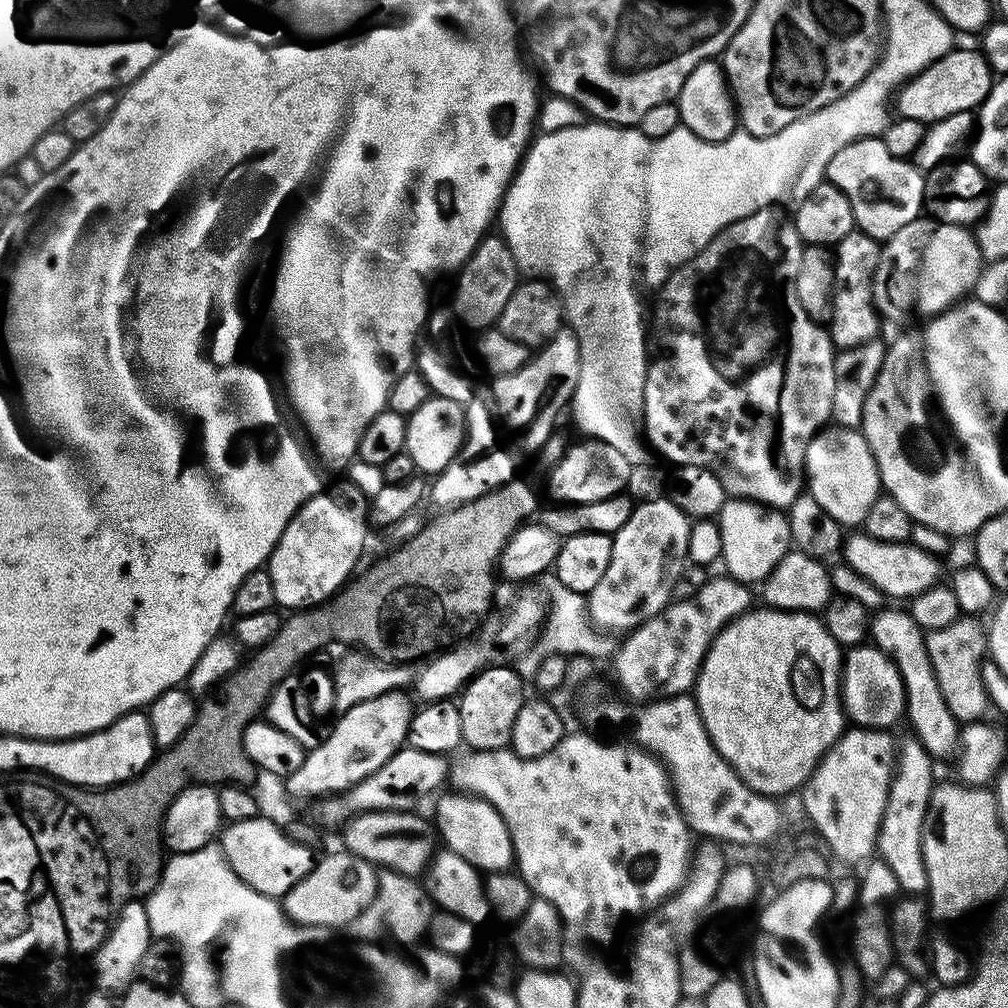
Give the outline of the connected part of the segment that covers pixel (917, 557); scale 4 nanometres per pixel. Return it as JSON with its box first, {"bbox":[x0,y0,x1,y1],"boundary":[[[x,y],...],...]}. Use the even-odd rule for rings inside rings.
{"bbox":[842,534,941,598],"boundary":[[[867,534],[849,535],[842,544],[843,563],[857,572],[862,578],[869,580],[885,597],[905,596],[911,598],[922,594],[927,588],[937,587],[940,576],[941,561],[923,552],[911,542],[891,544],[876,540]]]}

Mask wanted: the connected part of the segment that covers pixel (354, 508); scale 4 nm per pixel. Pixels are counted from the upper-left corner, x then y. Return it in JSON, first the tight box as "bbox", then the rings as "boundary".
{"bbox":[266,482,370,610],"boundary":[[[341,482],[330,488],[320,491],[317,496],[311,496],[292,515],[286,530],[282,530],[282,538],[278,538],[274,550],[268,555],[266,567],[270,574],[270,582],[274,584],[274,598],[281,609],[284,607],[292,608],[288,610],[308,610],[331,601],[357,571],[356,562],[362,552],[368,530],[370,531],[370,500],[362,494],[362,490],[358,490],[358,486],[347,482]]]}

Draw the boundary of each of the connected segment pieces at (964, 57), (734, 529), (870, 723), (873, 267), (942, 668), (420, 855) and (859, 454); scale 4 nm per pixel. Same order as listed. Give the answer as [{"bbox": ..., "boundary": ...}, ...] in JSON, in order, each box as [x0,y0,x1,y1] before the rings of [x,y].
[{"bbox":[898,38,994,122],"boundary":[[[964,38],[954,42],[945,52],[940,52],[928,67],[922,69],[899,89],[898,112],[900,116],[925,122],[941,120],[959,112],[972,112],[983,104],[993,83],[994,73],[983,53],[980,53],[977,41]]]},{"bbox":[718,499,792,585],"boundary":[[[725,499],[718,513],[718,523],[722,536],[722,564],[728,567],[725,568],[727,575],[741,584],[759,585],[792,548],[787,515],[767,504],[757,504],[754,500]]]},{"bbox":[842,646,905,729],"boundary":[[[857,646],[847,649],[842,660],[842,703],[847,719],[862,728],[891,729],[896,719],[905,715],[904,683],[896,664],[886,653],[875,646]]]},{"bbox":[830,230,882,350],"boundary":[[[854,230],[846,234],[846,238],[842,238],[840,244],[835,245],[834,252],[836,252],[834,274],[838,289],[830,310],[830,313],[832,312],[830,335],[833,345],[843,350],[862,346],[880,336],[882,316],[876,313],[876,304],[872,301],[872,279],[875,278],[880,264],[882,268],[882,244],[864,232]]]},{"bbox":[925,616,990,724],"boundary":[[[962,616],[950,626],[925,635],[927,653],[939,684],[939,692],[942,694],[951,716],[960,724],[979,721],[983,717],[982,712],[989,711],[990,708],[988,695],[980,680],[981,663],[976,646],[985,641],[986,632],[984,626],[981,626],[977,620],[979,619],[974,616]]]},{"bbox":[343,810,438,877],"boundary":[[[412,810],[357,813],[343,827],[343,847],[373,866],[403,876],[419,877],[433,863],[432,855],[436,852],[436,844],[438,845],[438,832],[429,821],[428,825],[414,813]]]},{"bbox":[804,426,882,526],"boundary":[[[839,426],[825,427],[808,443],[804,467],[807,491],[818,498],[818,506],[822,506],[830,518],[834,518],[841,526],[863,525],[870,506],[874,506],[877,496],[882,492],[880,471],[863,431]]]}]

